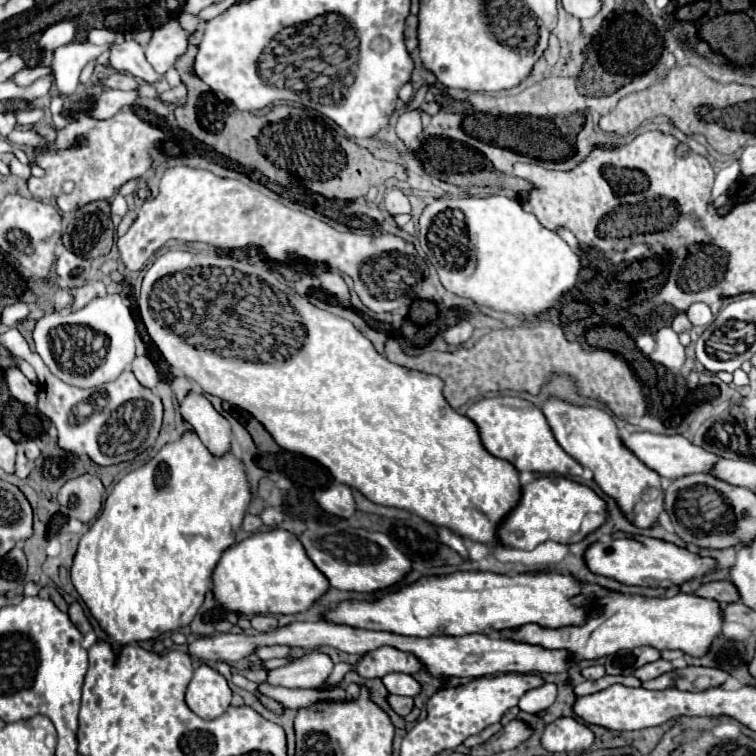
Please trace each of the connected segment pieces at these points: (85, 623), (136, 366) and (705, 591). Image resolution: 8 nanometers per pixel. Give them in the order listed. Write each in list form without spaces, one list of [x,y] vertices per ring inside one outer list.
[[[73,602],[73,604],[69,606],[69,616],[71,616],[73,624],[75,624],[83,634],[87,634],[87,632],[93,630],[93,626],[91,626],[91,622],[87,620],[87,616],[85,616],[85,612],[83,612],[83,608],[81,608],[79,602]]]
[[[137,356],[133,360],[133,374],[145,388],[155,388],[159,382],[159,372],[149,356]]]
[[[727,580],[703,584],[695,594],[697,594],[697,596],[703,596],[703,598],[719,600],[719,604],[731,604],[731,602],[739,602],[739,600],[741,600],[737,588],[735,588],[731,582],[727,582]]]

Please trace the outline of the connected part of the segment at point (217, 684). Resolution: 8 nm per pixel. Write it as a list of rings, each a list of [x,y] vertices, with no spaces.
[[[201,664],[187,688],[187,706],[201,718],[213,720],[221,716],[231,702],[231,688],[227,680],[207,664]]]

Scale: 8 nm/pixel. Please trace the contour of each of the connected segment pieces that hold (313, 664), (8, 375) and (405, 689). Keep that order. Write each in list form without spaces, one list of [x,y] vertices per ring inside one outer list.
[[[311,650],[299,658],[291,658],[287,666],[275,668],[267,672],[265,682],[269,686],[283,686],[283,688],[317,688],[321,686],[333,670],[333,660],[329,654],[321,650]]]
[[[17,366],[3,368],[3,376],[5,376],[7,388],[9,388],[9,392],[11,392],[13,398],[17,398],[19,402],[29,404],[29,406],[35,406],[37,404],[37,392],[39,392],[37,386],[31,384],[27,380],[27,376]]]
[[[387,674],[383,676],[383,684],[391,694],[399,694],[399,696],[415,698],[421,692],[421,684],[409,674]]]

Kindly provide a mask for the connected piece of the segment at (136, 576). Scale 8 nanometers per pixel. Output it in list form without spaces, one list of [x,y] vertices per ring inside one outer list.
[[[187,430],[179,440],[165,444],[147,464],[143,464],[137,470],[131,470],[113,486],[111,494],[105,500],[103,512],[99,514],[99,518],[93,522],[89,532],[79,542],[79,550],[75,554],[73,568],[71,568],[71,580],[73,580],[73,586],[77,588],[77,592],[81,594],[81,598],[85,600],[87,608],[95,616],[95,620],[109,634],[115,648],[131,644],[131,642],[155,640],[155,638],[159,638],[161,632],[173,632],[193,620],[193,616],[197,614],[199,606],[205,600],[205,594],[211,588],[211,576],[213,576],[213,570],[215,570],[221,554],[235,544],[235,534],[241,528],[241,522],[243,522],[243,516],[247,514],[249,504],[251,504],[251,486],[249,486],[241,458],[235,456],[233,452],[225,452],[223,456],[211,454],[193,430]]]

